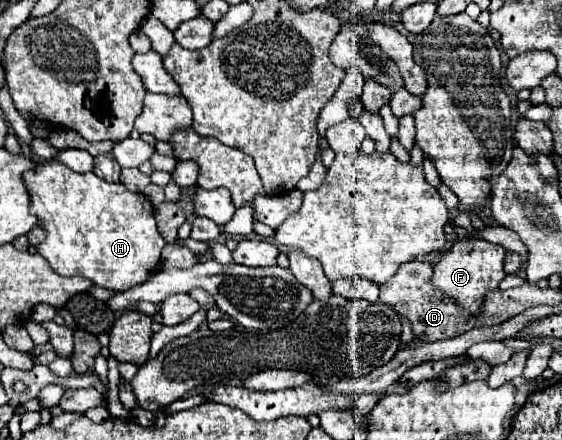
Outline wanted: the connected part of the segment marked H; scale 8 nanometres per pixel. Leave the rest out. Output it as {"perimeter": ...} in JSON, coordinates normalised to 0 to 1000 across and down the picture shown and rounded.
{"perimeter":[[[103,366],[64,370],[60,389],[43,393],[46,430],[57,443],[57,475],[68,493],[68,511],[85,530],[82,548],[68,557],[68,575],[89,598],[89,607],[110,630],[153,630],[167,639],[174,652],[189,652],[199,661],[224,661],[246,643],[256,643],[267,620],[285,607],[285,570],[295,557],[288,543],[274,489],[270,466],[253,439],[228,434],[217,416],[192,416],[171,402],[164,389],[132,393],[117,384]]]}

